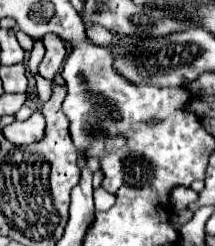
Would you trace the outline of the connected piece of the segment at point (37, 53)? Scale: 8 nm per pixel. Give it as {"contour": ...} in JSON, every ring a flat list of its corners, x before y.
{"contour":[[42,39,33,41,33,47,30,54,31,55,29,56,28,68,31,70,31,74,35,76,35,72,38,71,38,66,45,54,45,47]]}

